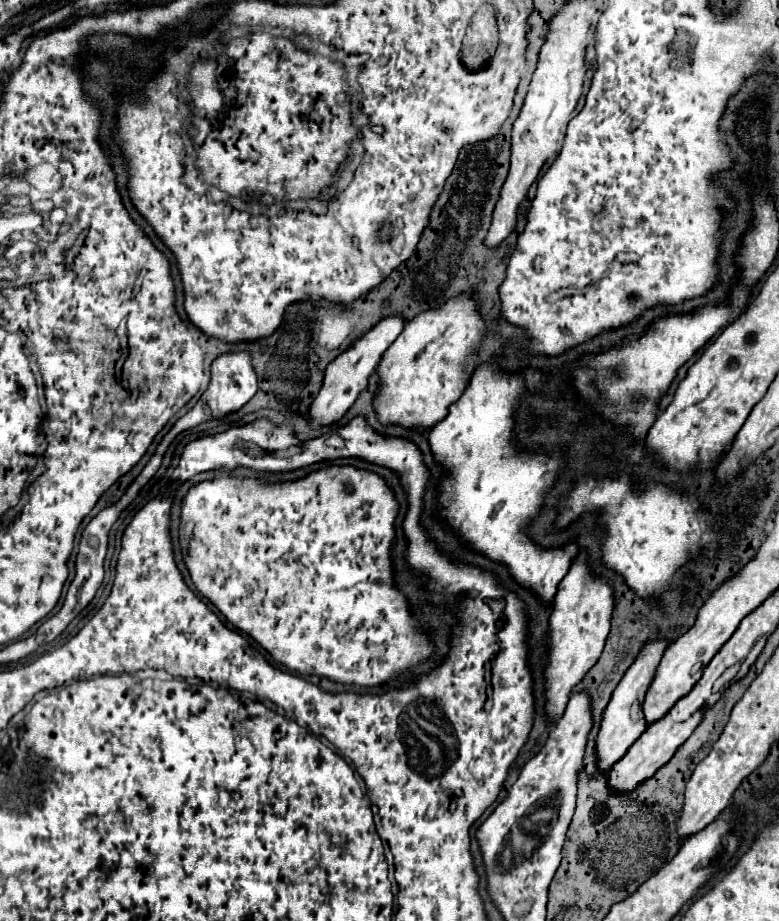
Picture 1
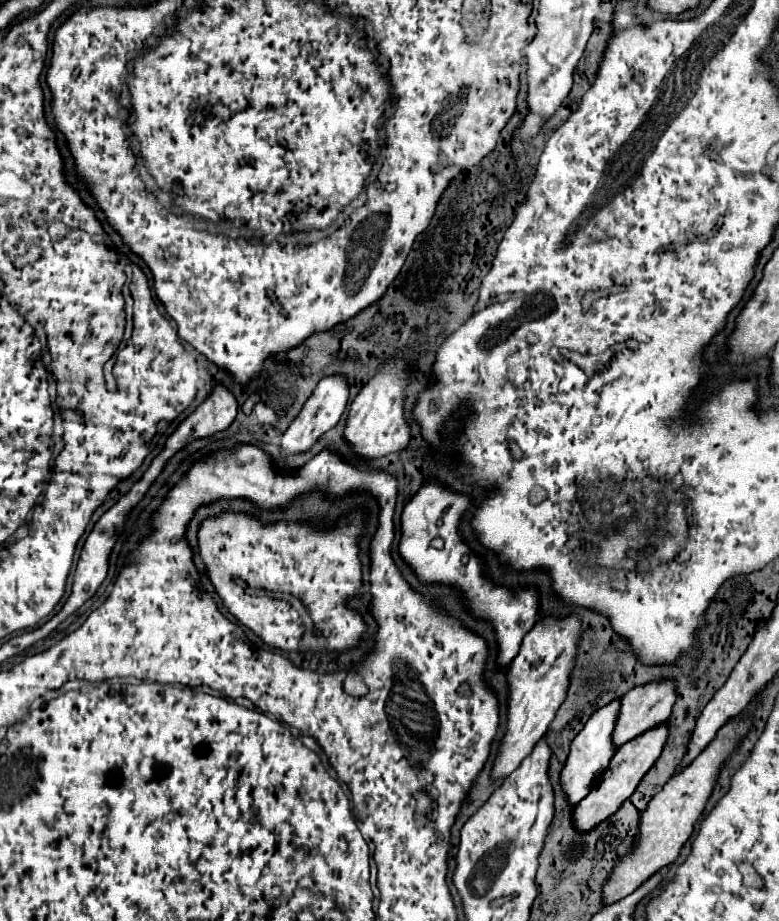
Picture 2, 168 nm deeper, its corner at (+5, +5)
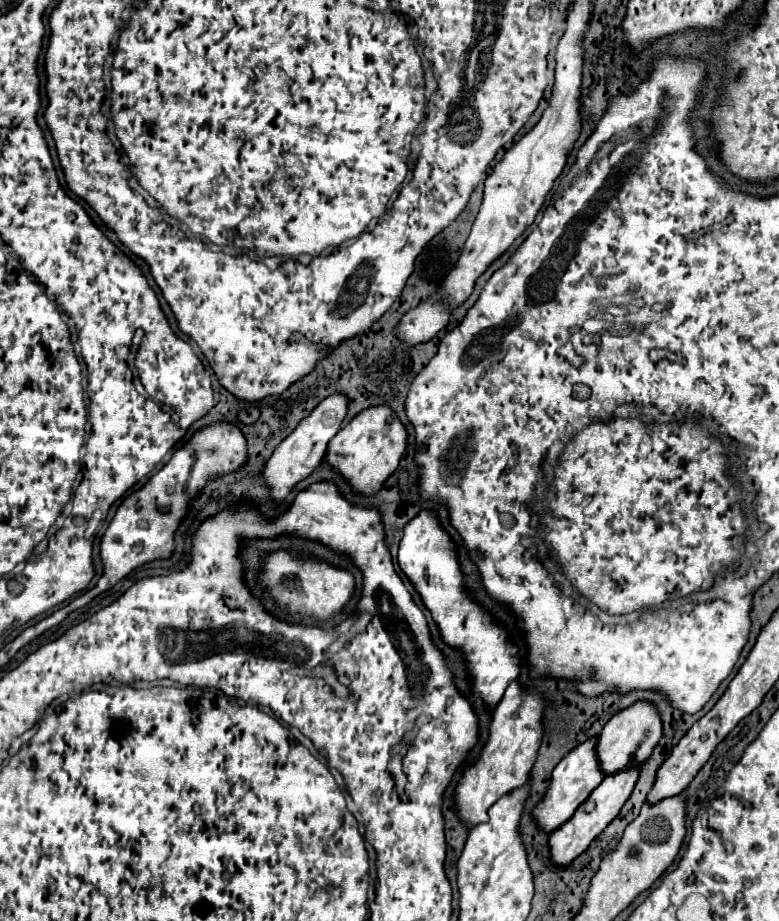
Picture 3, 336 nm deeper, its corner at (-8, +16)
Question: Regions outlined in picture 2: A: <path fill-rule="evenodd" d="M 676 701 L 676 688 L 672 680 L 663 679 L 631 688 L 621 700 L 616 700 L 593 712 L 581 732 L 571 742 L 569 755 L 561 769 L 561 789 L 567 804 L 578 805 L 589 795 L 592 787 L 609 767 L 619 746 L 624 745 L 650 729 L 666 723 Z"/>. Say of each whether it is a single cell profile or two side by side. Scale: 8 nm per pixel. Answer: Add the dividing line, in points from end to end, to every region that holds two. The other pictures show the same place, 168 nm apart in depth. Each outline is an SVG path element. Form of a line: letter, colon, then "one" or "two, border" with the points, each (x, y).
A: two, border (620, 700), (617, 717), (614, 720), (613, 732), (610, 737), (615, 750)

